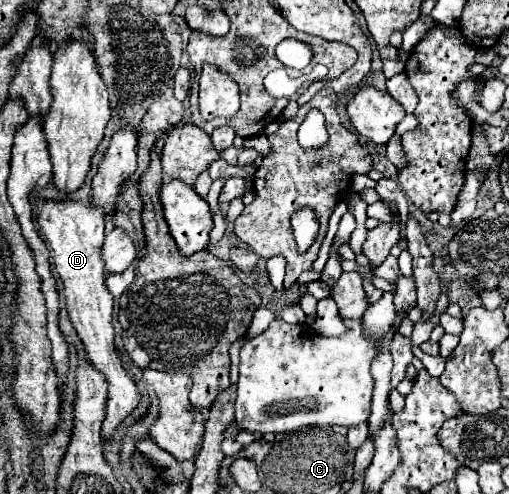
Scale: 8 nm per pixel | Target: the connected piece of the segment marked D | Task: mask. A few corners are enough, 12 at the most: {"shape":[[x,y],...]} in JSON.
{"shape":[[38,201],[88,361],[106,377],[102,439],[140,403],[114,345],[104,219],[76,201]]}

